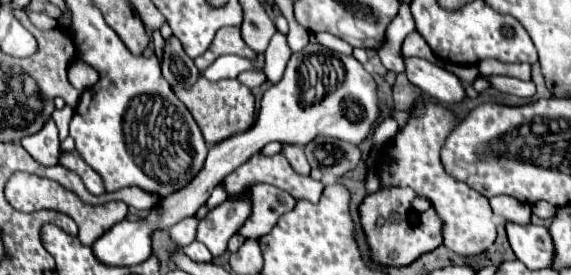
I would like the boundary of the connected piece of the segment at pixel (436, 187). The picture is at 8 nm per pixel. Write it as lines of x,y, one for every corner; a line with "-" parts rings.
415,101
411,117
383,149
385,153
383,161
377,163
377,175
383,189
411,187
419,197
427,197
443,219
443,245
459,257
473,257
485,253
493,245
497,233
489,199
469,189
469,185
449,177
441,165
439,151
459,123
461,119
451,109
433,101

